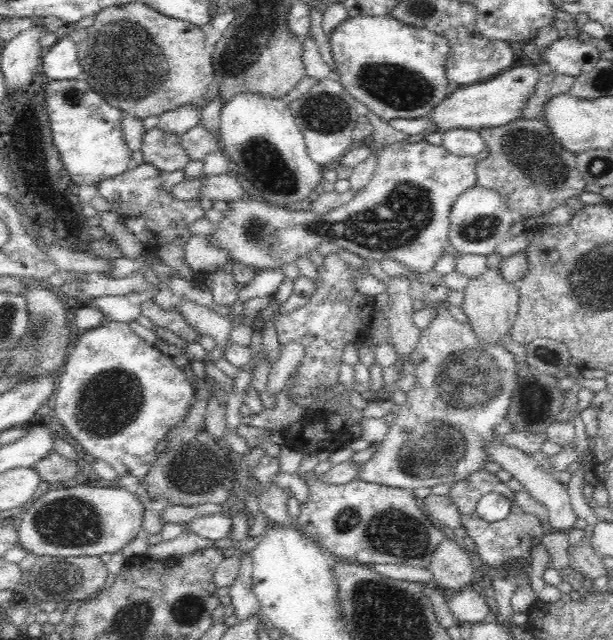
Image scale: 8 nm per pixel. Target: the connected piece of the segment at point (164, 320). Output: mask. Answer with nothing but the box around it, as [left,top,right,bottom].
[141,298,206,343]

